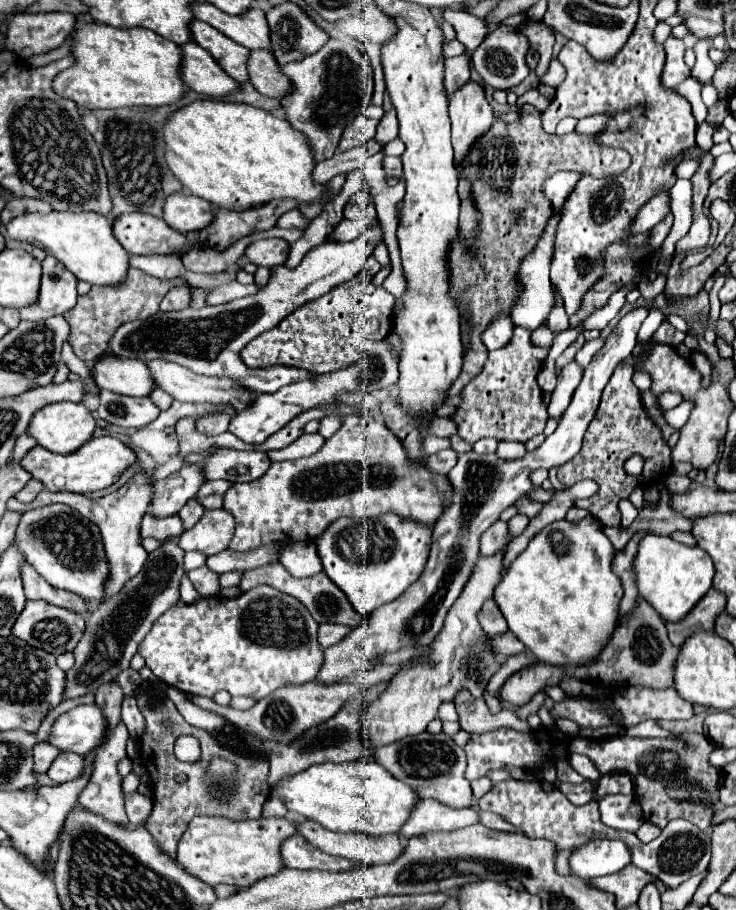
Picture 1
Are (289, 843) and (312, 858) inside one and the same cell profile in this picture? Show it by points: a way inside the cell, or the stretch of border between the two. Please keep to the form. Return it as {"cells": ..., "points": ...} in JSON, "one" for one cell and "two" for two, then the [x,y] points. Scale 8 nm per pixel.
{"cells":"one","points":[[299,852]]}

